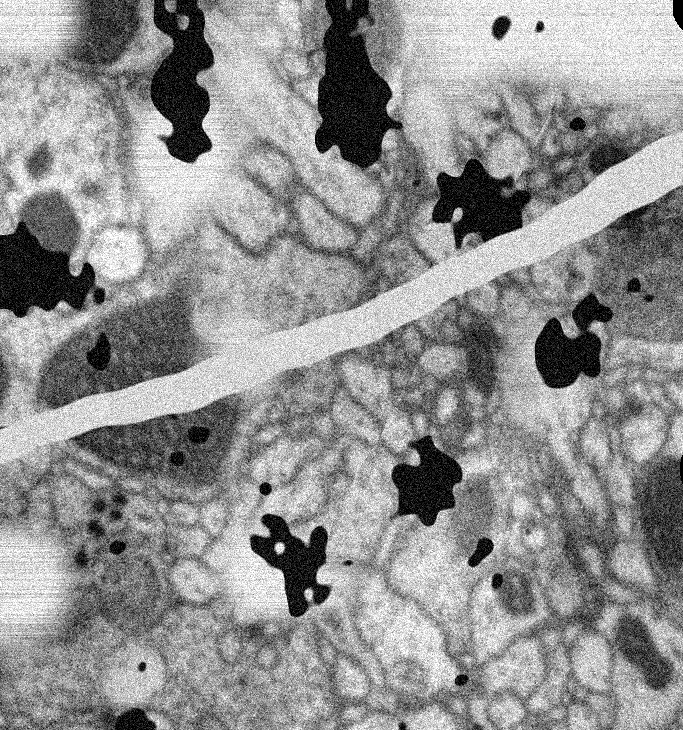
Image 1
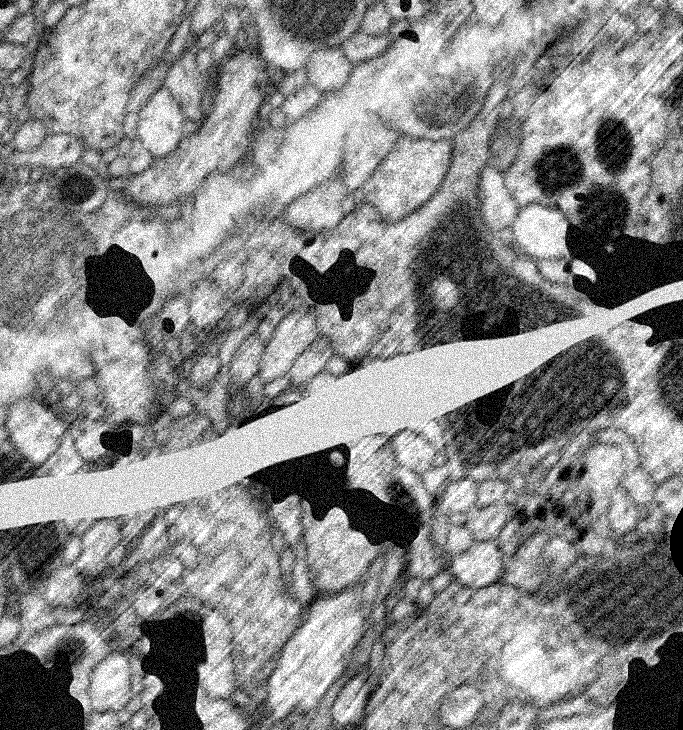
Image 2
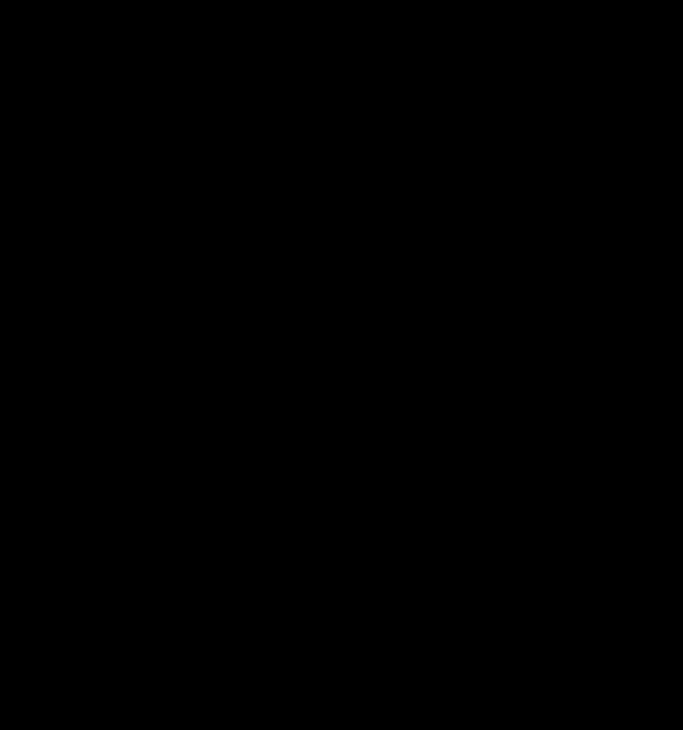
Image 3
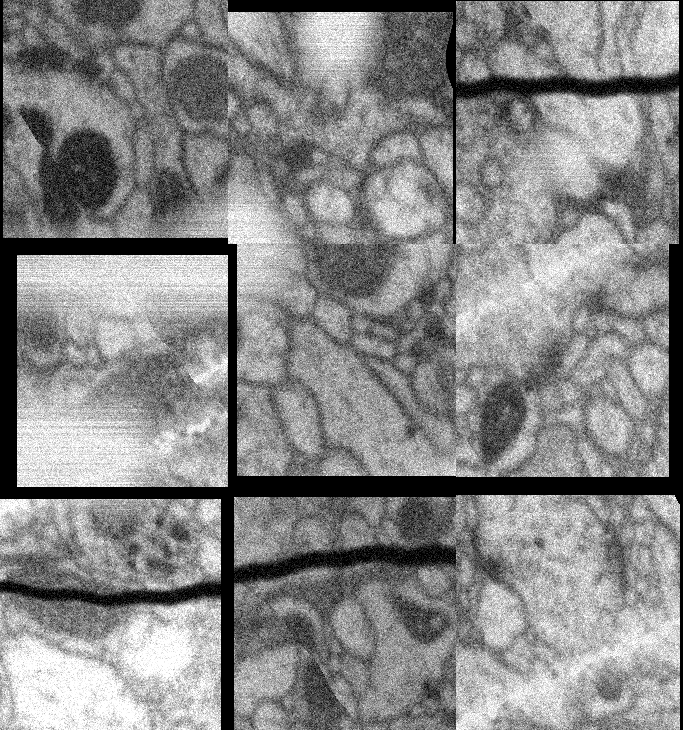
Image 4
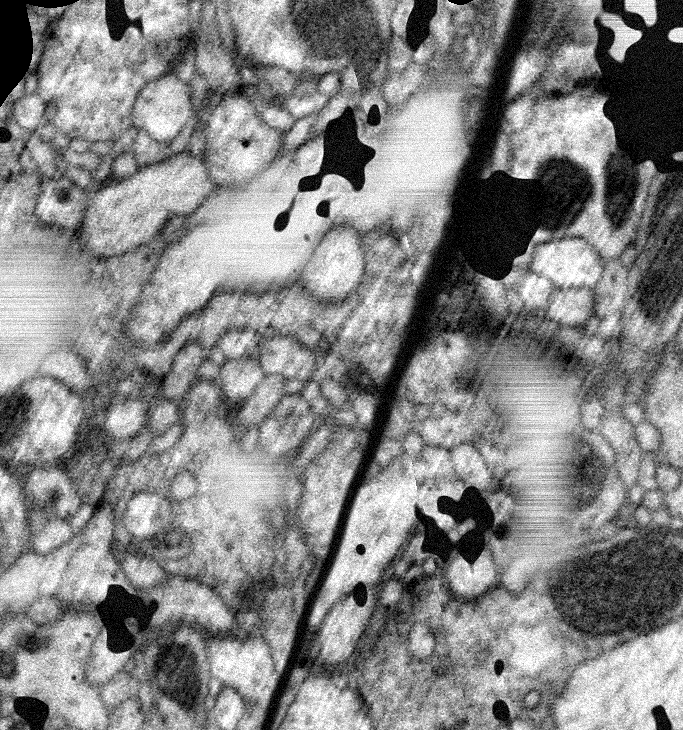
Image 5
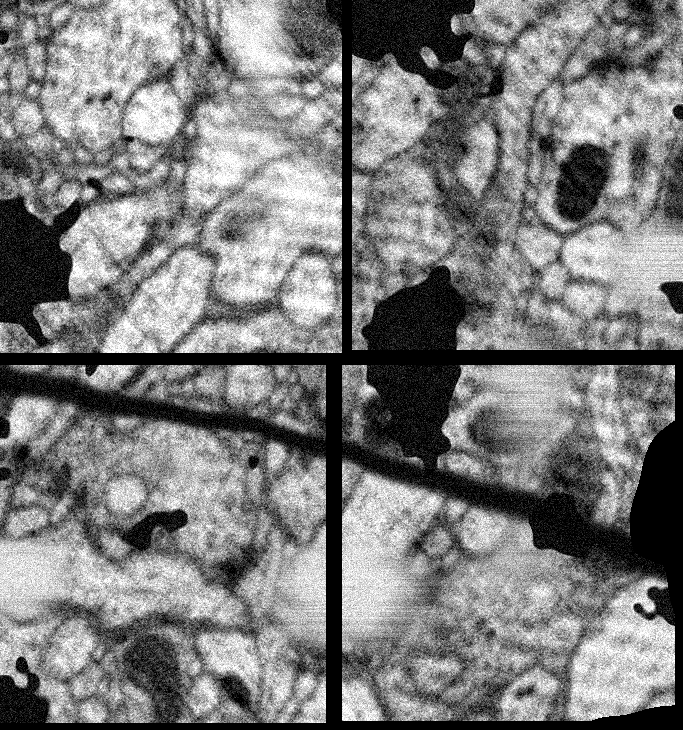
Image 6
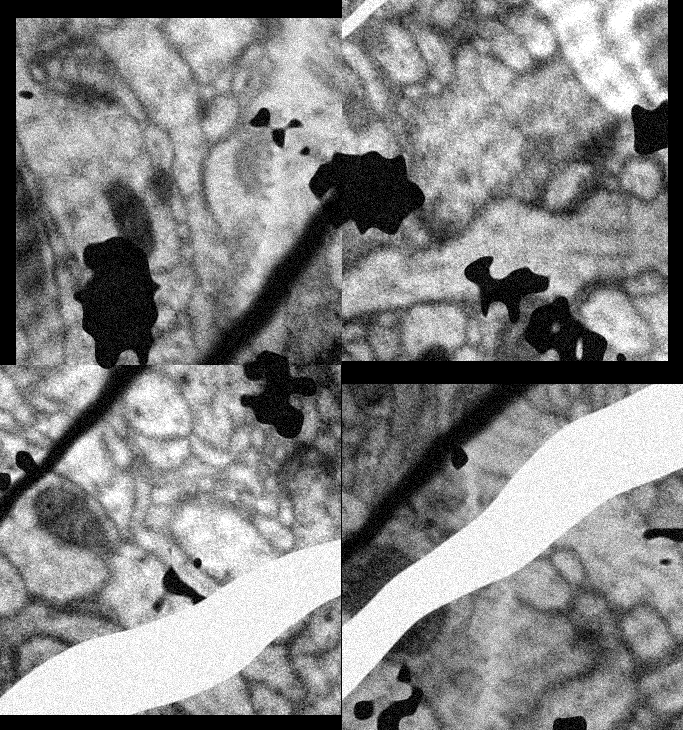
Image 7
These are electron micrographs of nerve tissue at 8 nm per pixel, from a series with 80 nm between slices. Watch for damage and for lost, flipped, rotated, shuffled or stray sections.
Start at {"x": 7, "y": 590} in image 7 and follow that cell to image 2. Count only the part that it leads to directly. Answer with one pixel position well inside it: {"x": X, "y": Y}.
{"x": 320, "y": 210}

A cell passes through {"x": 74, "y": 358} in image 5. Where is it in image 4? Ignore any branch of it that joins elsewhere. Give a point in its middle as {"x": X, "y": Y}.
{"x": 397, "y": 147}

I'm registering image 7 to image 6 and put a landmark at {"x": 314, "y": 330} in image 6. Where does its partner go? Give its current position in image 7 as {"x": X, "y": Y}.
{"x": 341, "y": 283}

